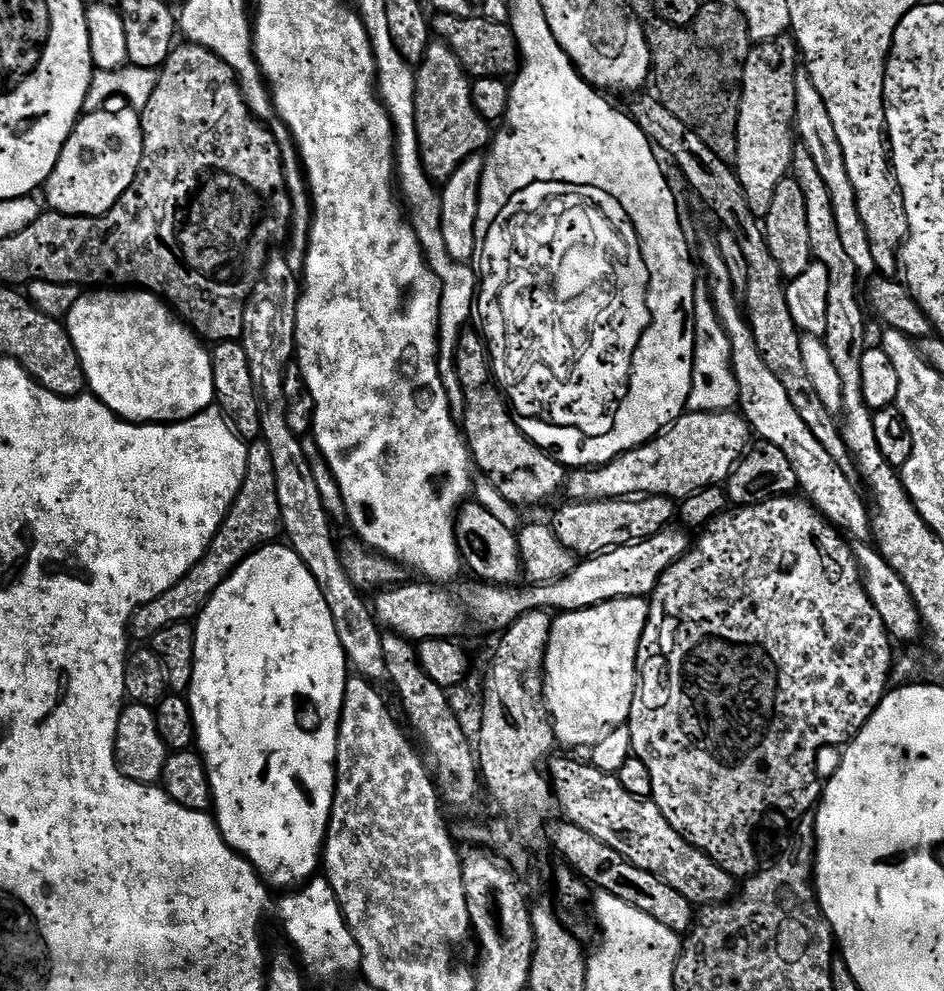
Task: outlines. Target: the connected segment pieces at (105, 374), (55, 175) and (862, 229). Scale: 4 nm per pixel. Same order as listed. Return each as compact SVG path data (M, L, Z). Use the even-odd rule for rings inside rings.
M85 291L69 310L66 327L85 372L87 391L120 419L134 424L170 424L213 407L216 391L211 351L154 293Z
M123 96L110 98L105 107L97 112L88 112L77 120L70 138L62 146L62 154L44 185L43 195L48 195L47 207L63 216L105 216L130 190L142 161L142 126L140 112L133 108Z
M807 70L797 71L794 82L796 95L796 134L799 143L814 158L818 165L818 174L822 182L826 182L826 190L830 190L830 206L834 206L834 219L838 222L838 235L844 236L842 247L854 262L857 273L861 277L871 277L876 272L874 254L870 254L870 238L866 234L866 226L862 226L862 218L858 214L858 202L854 194L854 186L850 182L850 174L846 172L846 158L842 158L842 146L838 143L838 134L834 131L834 121L826 111L826 102L822 102L822 94L814 87Z

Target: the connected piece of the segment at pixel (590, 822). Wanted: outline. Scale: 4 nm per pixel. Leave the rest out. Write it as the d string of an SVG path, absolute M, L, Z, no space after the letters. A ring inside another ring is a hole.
M549 759L546 772L552 782L555 803L564 811L563 819L567 823L582 826L582 830L606 842L610 850L618 850L634 866L662 878L693 906L723 904L732 899L733 876L674 830L651 798L643 800L630 794L622 786L619 775L598 770L590 762L579 764L576 760L556 759Z

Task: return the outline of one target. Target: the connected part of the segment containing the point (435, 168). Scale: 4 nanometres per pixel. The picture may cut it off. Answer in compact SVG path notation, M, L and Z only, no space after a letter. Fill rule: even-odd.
M436 40L429 44L415 73L416 130L422 166L433 182L443 182L452 177L454 170L458 170L466 158L487 149L494 132L489 121L484 120L475 108L473 81L443 41Z

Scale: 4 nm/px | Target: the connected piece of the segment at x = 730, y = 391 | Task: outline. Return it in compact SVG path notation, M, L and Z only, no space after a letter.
M708 294L697 295L694 306L694 370L688 386L689 412L730 412L740 403L740 387L738 378L734 378L732 365L732 347L726 330L716 317L716 307Z

